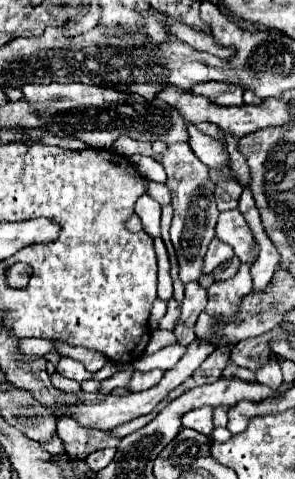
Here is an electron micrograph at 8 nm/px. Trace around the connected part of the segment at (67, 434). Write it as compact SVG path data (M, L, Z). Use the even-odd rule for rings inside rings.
M61 416L57 420L57 436L63 440L69 458L87 458L91 452L117 446L119 438L111 436L107 430L81 426L75 418Z

